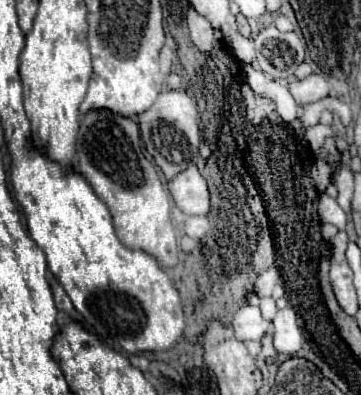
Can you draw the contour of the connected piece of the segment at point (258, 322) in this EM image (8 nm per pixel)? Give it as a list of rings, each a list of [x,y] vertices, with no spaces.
[[[253,305],[241,307],[231,321],[235,335],[241,341],[261,341],[263,335],[267,333],[267,325],[269,323],[261,317],[259,307],[253,307]]]

